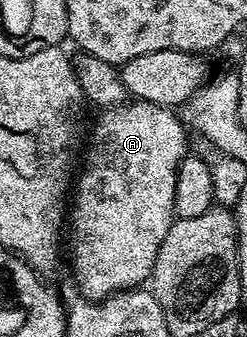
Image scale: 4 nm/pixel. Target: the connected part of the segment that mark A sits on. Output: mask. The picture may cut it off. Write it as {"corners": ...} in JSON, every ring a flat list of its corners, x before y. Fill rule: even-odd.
{"corners":[[128,101,119,107,106,108,100,115,103,116,91,131,91,144,88,147,86,144,81,170,73,187,73,202,69,207,71,267,75,270,78,294,92,301,115,295,118,291,138,288,150,280,151,270,157,261,157,249,161,249,165,233,169,233,171,224,177,218,175,178,181,161,189,154,188,128,170,107]]}

